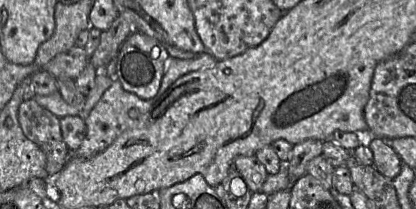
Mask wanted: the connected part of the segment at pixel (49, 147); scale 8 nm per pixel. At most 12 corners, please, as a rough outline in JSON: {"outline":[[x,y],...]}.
{"outline":[[31,98],[20,104],[24,135],[44,152],[49,179],[68,163],[60,118]]}

